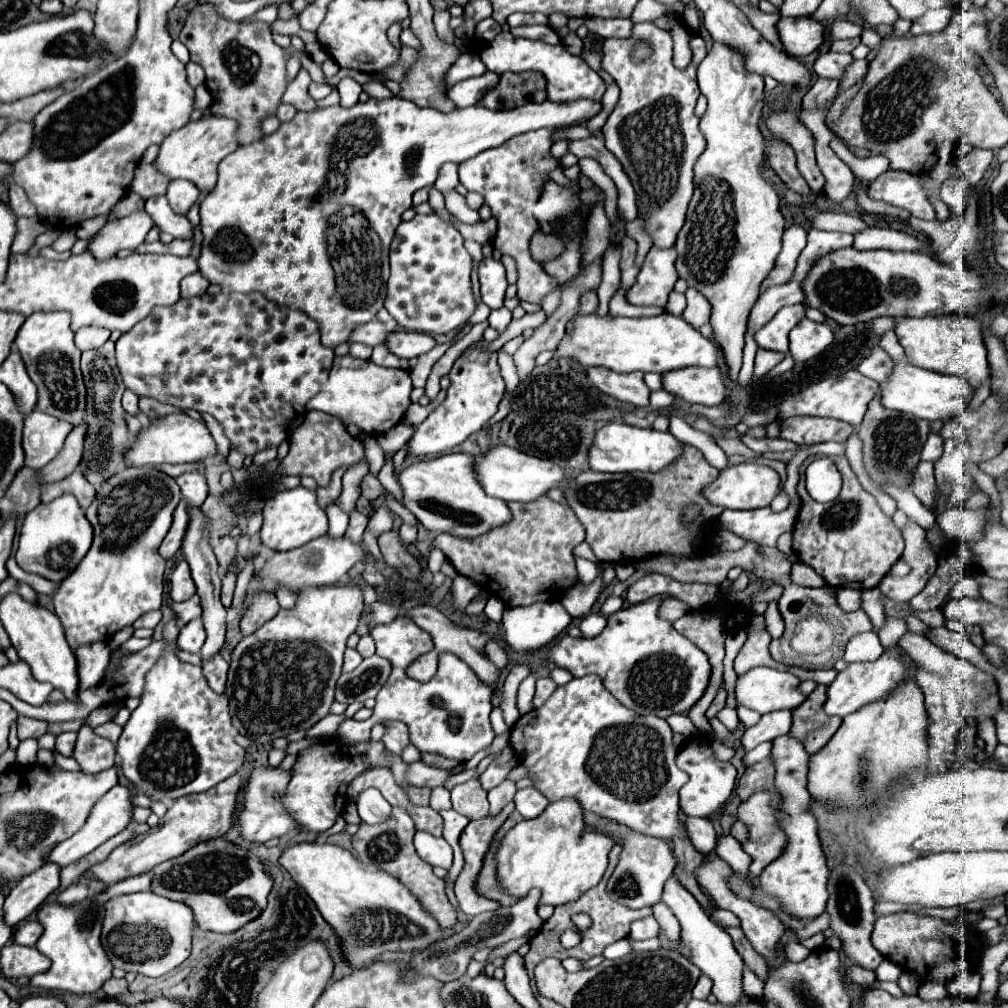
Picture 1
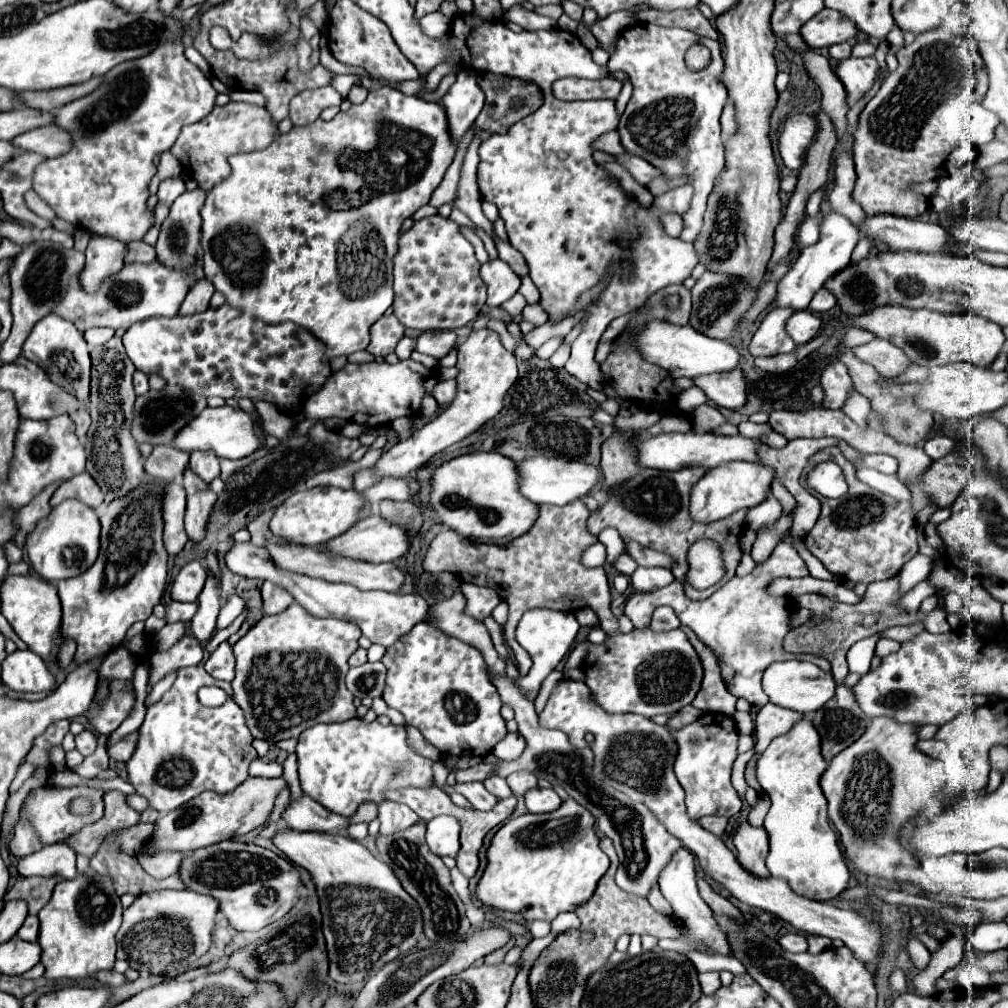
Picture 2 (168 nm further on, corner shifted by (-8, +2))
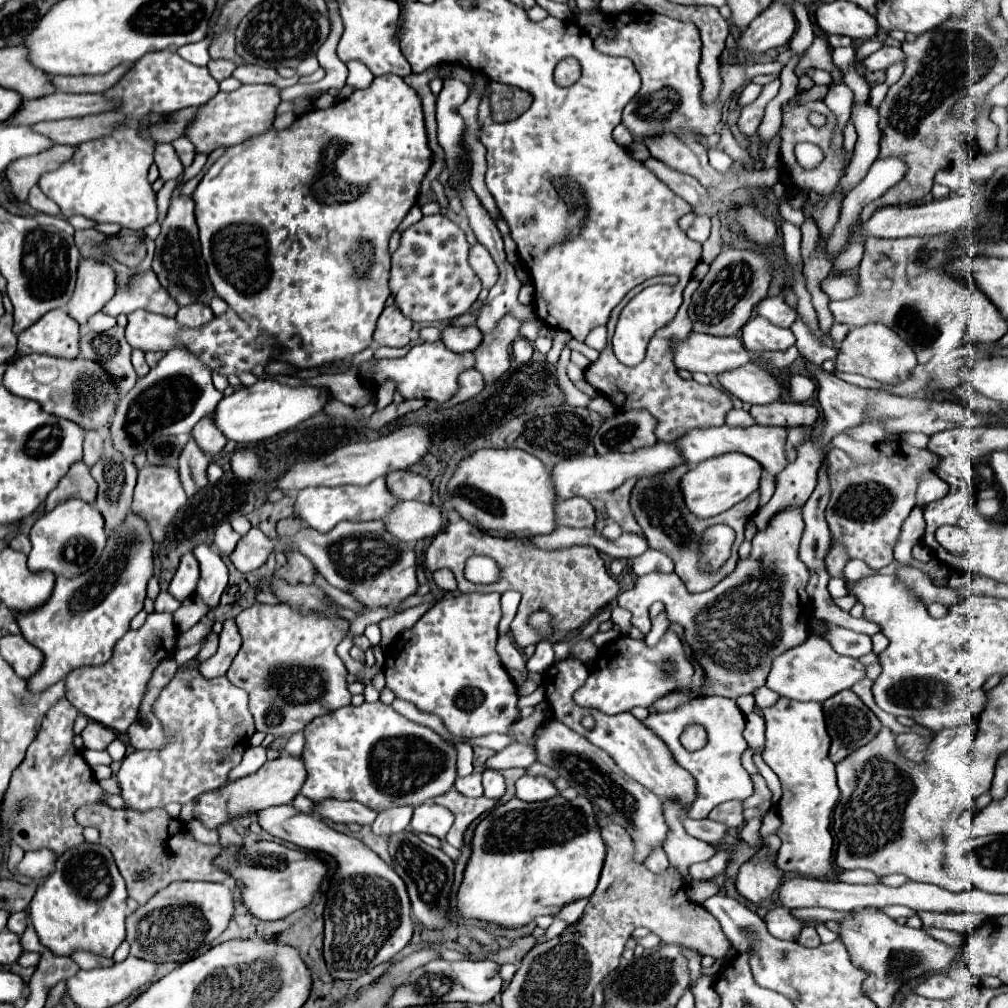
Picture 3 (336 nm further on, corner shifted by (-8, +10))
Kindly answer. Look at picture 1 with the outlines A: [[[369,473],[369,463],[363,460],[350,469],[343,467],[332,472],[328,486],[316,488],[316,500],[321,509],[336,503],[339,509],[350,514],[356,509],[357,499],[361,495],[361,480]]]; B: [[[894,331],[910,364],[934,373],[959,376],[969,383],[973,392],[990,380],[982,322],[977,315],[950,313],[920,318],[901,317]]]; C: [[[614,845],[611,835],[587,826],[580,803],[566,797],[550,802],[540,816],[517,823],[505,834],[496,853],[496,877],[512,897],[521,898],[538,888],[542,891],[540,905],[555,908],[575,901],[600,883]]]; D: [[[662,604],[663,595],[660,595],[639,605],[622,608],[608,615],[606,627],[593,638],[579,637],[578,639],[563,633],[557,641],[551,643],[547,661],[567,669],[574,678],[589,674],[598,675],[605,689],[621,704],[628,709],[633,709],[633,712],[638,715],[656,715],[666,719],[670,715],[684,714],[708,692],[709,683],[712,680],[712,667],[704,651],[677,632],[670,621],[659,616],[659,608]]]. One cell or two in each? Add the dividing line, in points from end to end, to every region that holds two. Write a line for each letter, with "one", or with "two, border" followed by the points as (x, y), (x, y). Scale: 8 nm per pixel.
A: two, border (346, 469), (341, 478), (341, 490), (334, 502)
B: one
C: one
D: one

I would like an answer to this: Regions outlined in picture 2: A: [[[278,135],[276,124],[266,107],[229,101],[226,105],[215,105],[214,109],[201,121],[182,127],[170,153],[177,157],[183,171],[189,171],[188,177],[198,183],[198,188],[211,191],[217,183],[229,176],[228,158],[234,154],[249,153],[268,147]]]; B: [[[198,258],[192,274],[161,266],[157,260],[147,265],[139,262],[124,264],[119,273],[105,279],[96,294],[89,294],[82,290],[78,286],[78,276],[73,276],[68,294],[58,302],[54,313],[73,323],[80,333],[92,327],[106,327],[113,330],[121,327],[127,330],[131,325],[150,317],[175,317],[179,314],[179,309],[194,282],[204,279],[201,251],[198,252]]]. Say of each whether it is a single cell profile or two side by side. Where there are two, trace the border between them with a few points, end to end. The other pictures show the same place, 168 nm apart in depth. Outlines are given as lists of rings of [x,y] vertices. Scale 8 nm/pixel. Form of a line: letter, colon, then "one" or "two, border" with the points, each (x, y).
A: one
B: one

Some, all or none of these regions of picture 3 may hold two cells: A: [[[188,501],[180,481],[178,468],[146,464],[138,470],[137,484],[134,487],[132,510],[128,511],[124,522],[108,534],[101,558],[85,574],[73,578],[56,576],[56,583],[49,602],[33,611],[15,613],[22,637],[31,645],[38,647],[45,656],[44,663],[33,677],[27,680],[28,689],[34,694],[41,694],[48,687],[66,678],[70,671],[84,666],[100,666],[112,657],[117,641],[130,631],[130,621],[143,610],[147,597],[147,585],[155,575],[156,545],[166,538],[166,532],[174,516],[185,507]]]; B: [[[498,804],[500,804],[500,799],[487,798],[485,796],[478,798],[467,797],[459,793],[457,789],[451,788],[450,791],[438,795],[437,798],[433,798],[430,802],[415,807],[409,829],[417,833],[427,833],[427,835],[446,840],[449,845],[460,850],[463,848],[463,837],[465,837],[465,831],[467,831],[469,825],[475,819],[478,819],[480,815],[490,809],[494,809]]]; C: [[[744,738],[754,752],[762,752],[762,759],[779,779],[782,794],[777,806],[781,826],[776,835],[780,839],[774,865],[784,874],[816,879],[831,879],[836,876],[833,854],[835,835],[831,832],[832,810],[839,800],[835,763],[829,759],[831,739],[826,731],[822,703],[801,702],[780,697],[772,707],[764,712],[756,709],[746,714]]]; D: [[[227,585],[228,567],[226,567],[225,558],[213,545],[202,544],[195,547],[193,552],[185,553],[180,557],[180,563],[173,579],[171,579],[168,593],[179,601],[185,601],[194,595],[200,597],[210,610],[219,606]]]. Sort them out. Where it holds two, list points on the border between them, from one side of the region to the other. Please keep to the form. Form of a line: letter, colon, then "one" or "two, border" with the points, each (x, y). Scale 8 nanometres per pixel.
A: two, border (132, 509), (148, 525), (155, 545)
B: two, border (430, 801), (441, 804), (453, 816), (452, 824), (444, 837), (445, 839)
C: two, border (762, 712), (764, 723), (762, 751)
D: two, border (192, 552), (199, 566), (199, 577), (194, 590), (195, 594)

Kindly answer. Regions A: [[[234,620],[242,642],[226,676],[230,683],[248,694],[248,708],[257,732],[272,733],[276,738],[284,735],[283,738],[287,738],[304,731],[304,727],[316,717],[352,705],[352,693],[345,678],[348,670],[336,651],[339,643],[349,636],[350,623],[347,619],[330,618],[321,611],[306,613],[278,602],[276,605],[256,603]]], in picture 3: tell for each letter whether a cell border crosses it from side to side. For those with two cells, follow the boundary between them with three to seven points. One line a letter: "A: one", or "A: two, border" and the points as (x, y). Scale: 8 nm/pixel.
A: one

